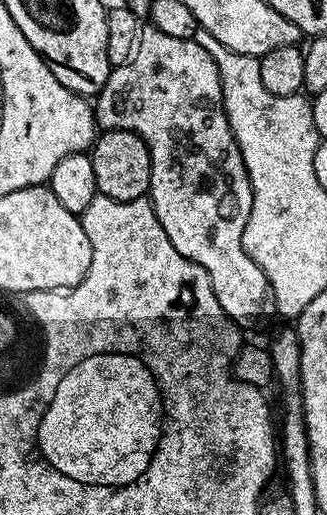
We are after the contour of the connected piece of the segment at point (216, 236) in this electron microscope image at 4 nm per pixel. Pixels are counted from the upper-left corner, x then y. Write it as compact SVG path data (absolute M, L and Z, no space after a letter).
M144 25L139 31L139 43L135 49L135 55L125 64L112 69L109 80L99 89L98 95L94 99L93 109L95 121L103 130L128 130L141 136L141 140L145 140L151 157L151 189L149 191L151 207L155 210L157 220L161 220L161 228L165 228L165 236L169 236L169 240L173 240L173 248L177 248L177 252L181 252L181 256L185 256L201 268L205 268L205 272L209 276L209 284L213 284L213 296L217 296L217 304L221 304L225 316L229 316L229 320L243 332L265 325L271 317L274 319L277 311L273 284L269 284L265 272L261 272L261 268L247 255L243 247L245 224L249 224L249 212L253 208L253 188L247 175L245 160L241 156L241 148L237 144L235 133L231 130L227 113L223 107L221 76L217 64L213 64L213 56L209 56L209 52L205 52L205 48L201 48L201 44L197 44L194 38L177 40L177 36L165 36L165 32L161 32L153 25Z

